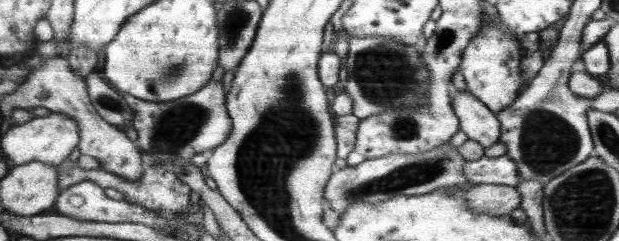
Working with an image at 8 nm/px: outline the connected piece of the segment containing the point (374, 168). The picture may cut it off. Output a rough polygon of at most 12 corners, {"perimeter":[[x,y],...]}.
{"perimeter":[[450,143],[347,166],[327,184],[330,208],[464,184]]}

